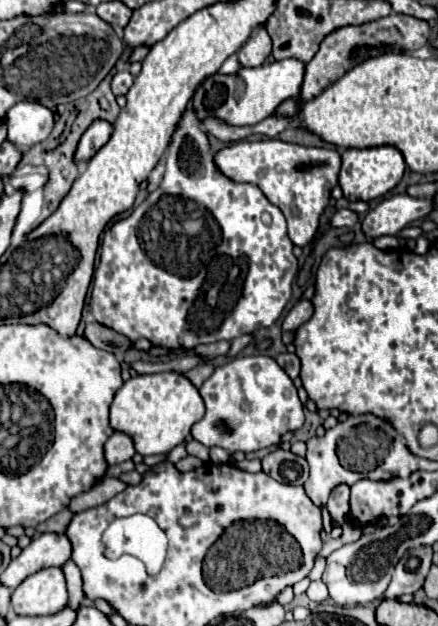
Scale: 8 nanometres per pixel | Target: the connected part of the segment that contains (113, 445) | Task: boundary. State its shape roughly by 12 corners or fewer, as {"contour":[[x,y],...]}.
{"contour":[[123,432],[105,442],[109,466],[131,460],[133,442]]}

